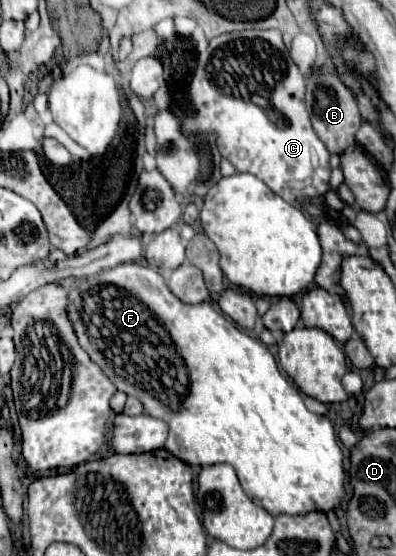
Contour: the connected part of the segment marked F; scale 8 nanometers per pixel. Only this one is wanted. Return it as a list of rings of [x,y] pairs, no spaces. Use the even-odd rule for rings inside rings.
[[[125,262],[125,264],[119,264],[117,268],[109,268],[105,272],[91,276],[91,278],[81,278],[75,284],[71,284],[67,312],[69,312],[69,320],[73,324],[73,330],[77,334],[81,348],[85,348],[85,352],[89,354],[89,358],[95,364],[99,364],[99,368],[105,372],[105,376],[109,376],[109,380],[115,384],[115,388],[125,392],[127,396],[135,396],[137,400],[141,400],[145,414],[149,414],[153,418],[161,418],[169,424],[169,436],[165,442],[165,450],[169,450],[173,456],[181,458],[183,462],[187,462],[191,466],[211,466],[211,464],[221,464],[221,462],[231,464],[235,468],[239,480],[241,480],[241,486],[245,488],[245,494],[255,504],[263,506],[273,516],[277,516],[277,514],[289,514],[289,516],[307,514],[311,510],[329,512],[329,510],[335,510],[339,506],[339,502],[345,494],[345,490],[343,490],[345,470],[343,470],[341,446],[337,442],[337,436],[335,436],[331,422],[325,416],[309,412],[303,404],[299,390],[279,372],[275,356],[263,346],[263,342],[255,336],[241,332],[233,322],[223,318],[223,314],[217,312],[211,302],[183,304],[169,290],[169,286],[165,284],[163,276],[157,270],[143,266],[139,262]]]

